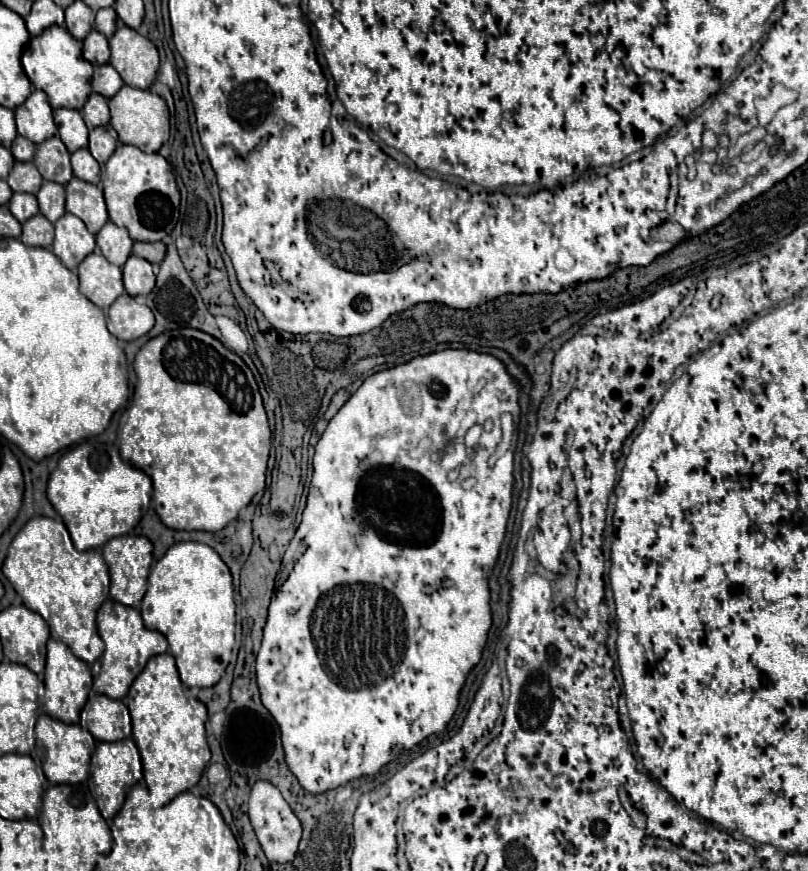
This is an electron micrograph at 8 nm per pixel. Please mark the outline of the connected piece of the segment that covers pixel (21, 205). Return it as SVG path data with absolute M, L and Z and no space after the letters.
M13 193L13 197L9 199L9 211L15 215L17 221L25 223L25 219L39 213L35 195L31 195L31 193Z

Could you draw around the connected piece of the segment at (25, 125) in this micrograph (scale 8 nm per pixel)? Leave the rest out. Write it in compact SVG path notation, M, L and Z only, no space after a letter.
M33 91L27 101L15 109L15 121L19 135L33 143L41 143L57 133L53 123L53 109L49 107L43 91Z

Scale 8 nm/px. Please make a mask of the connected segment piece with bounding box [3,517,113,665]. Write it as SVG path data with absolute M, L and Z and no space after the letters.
M33 517L13 537L3 573L23 599L25 607L39 613L50 627L50 637L63 641L73 655L85 663L101 657L105 645L97 633L95 617L107 595L111 597L111 575L99 551L77 551L65 527L51 517Z

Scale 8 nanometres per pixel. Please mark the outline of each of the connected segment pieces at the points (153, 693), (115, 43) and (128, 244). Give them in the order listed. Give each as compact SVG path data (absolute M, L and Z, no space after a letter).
M169 653L149 659L145 669L133 681L125 701L131 715L133 741L137 743L143 759L143 783L147 783L147 788L146 784L143 787L149 789L151 805L163 807L175 795L197 785L210 763L211 751L205 730L207 708L189 695L177 673L175 659Z
M119 21L115 35L109 39L111 65L121 79L137 89L149 89L159 69L159 53L155 45L135 29Z
M109 221L97 233L97 245L99 245L99 249L107 261L121 267L121 265L125 265L125 261L131 255L133 241L127 235L125 227L117 227L115 223Z

